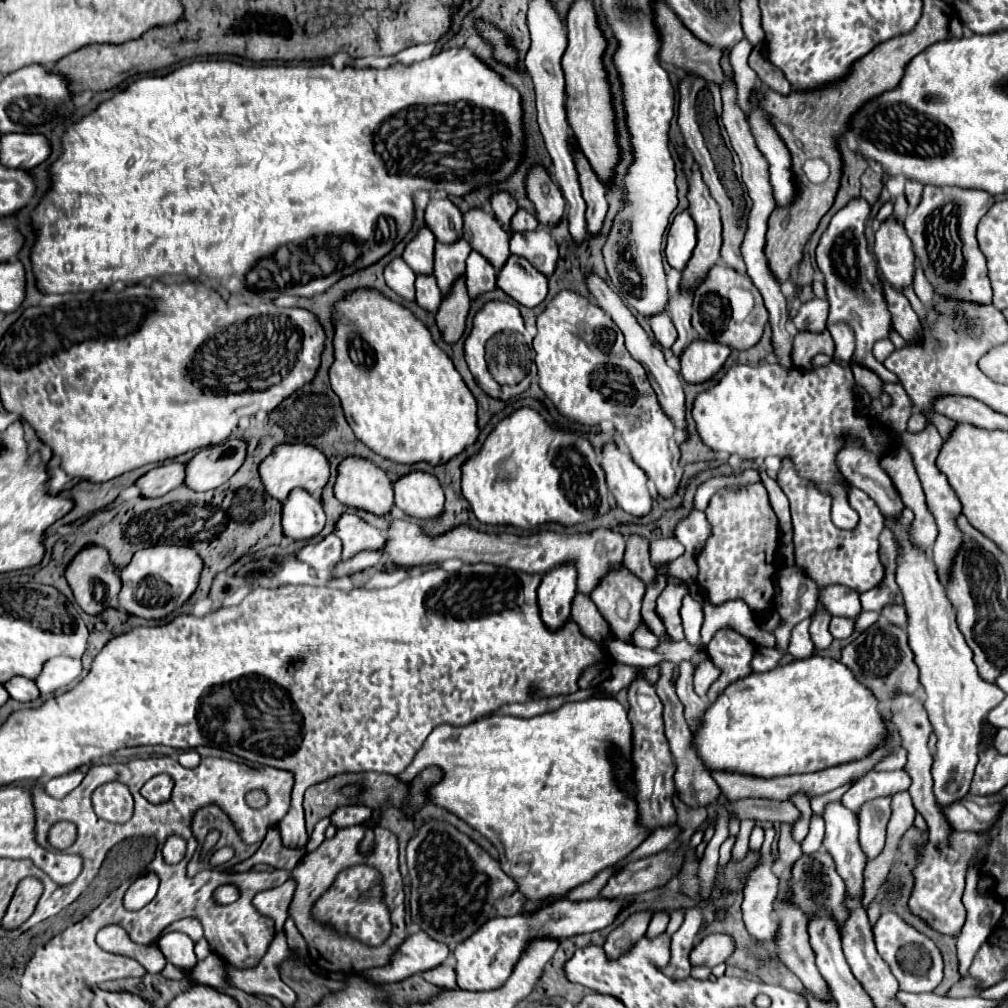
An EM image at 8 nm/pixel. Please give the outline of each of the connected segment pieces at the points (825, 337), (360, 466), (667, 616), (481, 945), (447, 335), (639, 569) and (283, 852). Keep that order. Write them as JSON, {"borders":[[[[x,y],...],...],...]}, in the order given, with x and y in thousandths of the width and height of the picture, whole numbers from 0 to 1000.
{"borders":[[[[818,326],[814,330],[807,330],[807,328],[793,328],[787,336],[787,362],[795,368],[803,368],[805,364],[805,356],[811,350],[818,350],[818,352],[826,352],[828,340],[824,336],[824,330]]],[[[344,453],[336,461],[332,493],[344,503],[380,513],[390,503],[390,481],[374,461],[358,453]]],[[[680,578],[678,582],[672,580],[662,580],[658,584],[658,588],[652,592],[652,608],[656,610],[656,616],[660,618],[660,624],[664,630],[668,630],[668,636],[678,636],[680,628],[678,628],[678,620],[676,620],[676,592],[684,588],[684,578]]],[[[592,890],[586,894],[553,894],[533,902],[531,906],[517,906],[511,910],[489,910],[473,926],[461,932],[461,936],[455,936],[451,939],[453,977],[463,983],[495,981],[507,969],[515,949],[531,932],[547,930],[557,934],[568,928],[578,928],[578,926],[598,922],[604,916],[608,916],[610,908],[618,900],[620,894],[604,894]]],[[[455,277],[449,283],[449,289],[439,295],[439,301],[432,313],[434,324],[439,332],[439,338],[449,342],[461,330],[461,318],[465,313],[465,295],[461,287],[461,277]]],[[[626,531],[622,535],[622,545],[620,545],[620,563],[630,570],[634,572],[640,582],[642,580],[648,580],[650,578],[650,572],[652,572],[652,564],[646,561],[644,557],[644,537],[634,533],[634,531]]],[[[269,820],[265,824],[265,830],[261,834],[261,838],[257,840],[257,844],[245,852],[243,856],[239,858],[233,858],[229,864],[241,864],[241,862],[247,862],[249,858],[255,858],[255,856],[265,856],[265,858],[271,858],[275,862],[283,862],[283,864],[291,864],[291,860],[295,860],[297,852],[304,846],[304,840],[301,842],[287,842],[279,840],[279,834],[277,834],[277,822],[275,820]]]]}

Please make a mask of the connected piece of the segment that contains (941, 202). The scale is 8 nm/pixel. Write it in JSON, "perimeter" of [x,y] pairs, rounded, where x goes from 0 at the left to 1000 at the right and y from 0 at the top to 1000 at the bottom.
{"perimeter":[[[918,184],[914,201],[900,215],[898,227],[928,293],[943,299],[961,299],[973,303],[983,301],[983,281],[979,275],[977,253],[969,245],[967,235],[969,221],[983,203],[985,195],[977,189]]]}

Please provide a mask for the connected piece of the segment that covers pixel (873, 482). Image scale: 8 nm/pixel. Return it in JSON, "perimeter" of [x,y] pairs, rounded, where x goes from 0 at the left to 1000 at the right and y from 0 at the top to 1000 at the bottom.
{"perimeter":[[[840,441],[830,451],[830,459],[844,481],[858,487],[870,499],[876,513],[886,517],[894,513],[898,501],[882,471],[872,463],[872,457],[862,447],[858,447],[854,441]]]}

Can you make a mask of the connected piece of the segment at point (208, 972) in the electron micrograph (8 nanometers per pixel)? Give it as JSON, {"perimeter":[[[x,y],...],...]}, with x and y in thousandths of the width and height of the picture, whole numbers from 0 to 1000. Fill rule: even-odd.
{"perimeter":[[[207,947],[205,951],[197,953],[193,957],[193,961],[189,963],[191,971],[197,973],[197,975],[203,975],[203,977],[209,977],[213,981],[219,981],[219,979],[227,979],[227,971],[223,971],[223,957],[219,955],[219,951],[215,947]]]}

